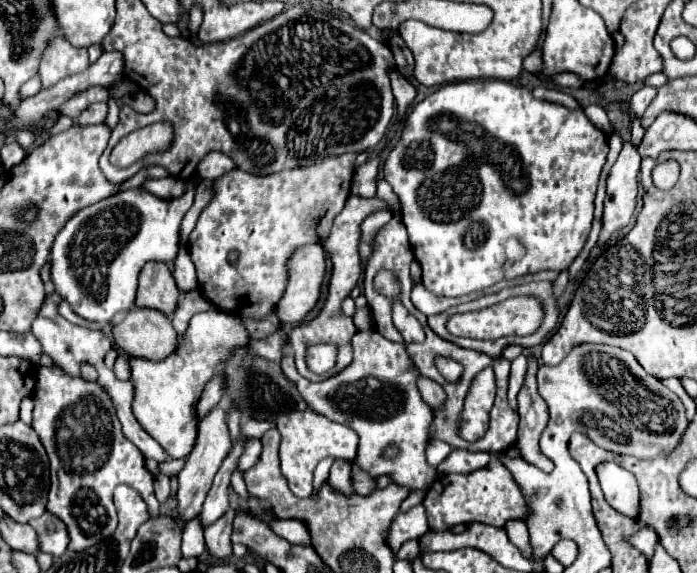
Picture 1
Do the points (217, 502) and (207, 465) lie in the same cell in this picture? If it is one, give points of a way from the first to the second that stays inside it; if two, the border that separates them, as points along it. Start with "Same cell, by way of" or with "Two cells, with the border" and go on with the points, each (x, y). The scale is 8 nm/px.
Two cells, with the border (199, 517), (202, 506), (206, 501), (206, 496), (212, 487), (213, 479), (218, 473), (224, 458), (228, 457), (232, 448)

